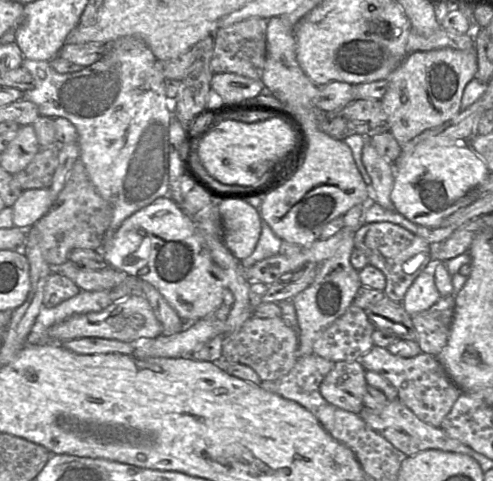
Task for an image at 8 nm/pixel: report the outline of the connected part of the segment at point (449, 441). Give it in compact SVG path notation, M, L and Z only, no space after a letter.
M399 399L388 401L382 409L370 409L363 407L357 414L361 420L376 433L383 436L396 449L407 457L420 451L434 449L445 452L462 453L475 459L473 451L458 440L450 438L440 427L434 427L418 419Z

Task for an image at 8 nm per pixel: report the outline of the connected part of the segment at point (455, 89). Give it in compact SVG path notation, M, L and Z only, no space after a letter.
M446 47L408 53L387 77L387 88L380 99L389 131L397 142L403 146L423 130L439 126L460 112L464 88L475 77L476 71L474 47L467 50Z

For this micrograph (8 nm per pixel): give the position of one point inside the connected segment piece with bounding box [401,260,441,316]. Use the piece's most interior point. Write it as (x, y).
(422, 294)

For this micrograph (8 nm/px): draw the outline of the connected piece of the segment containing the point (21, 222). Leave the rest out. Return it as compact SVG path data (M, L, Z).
M33 188L22 191L13 204L13 225L29 229L53 206L55 197L49 188Z

